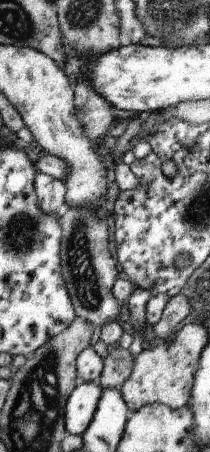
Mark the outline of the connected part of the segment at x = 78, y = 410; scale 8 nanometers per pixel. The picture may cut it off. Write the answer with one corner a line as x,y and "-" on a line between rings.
79,381
64,405
65,429
68,435
84,434
94,418
102,393
103,390
98,382

